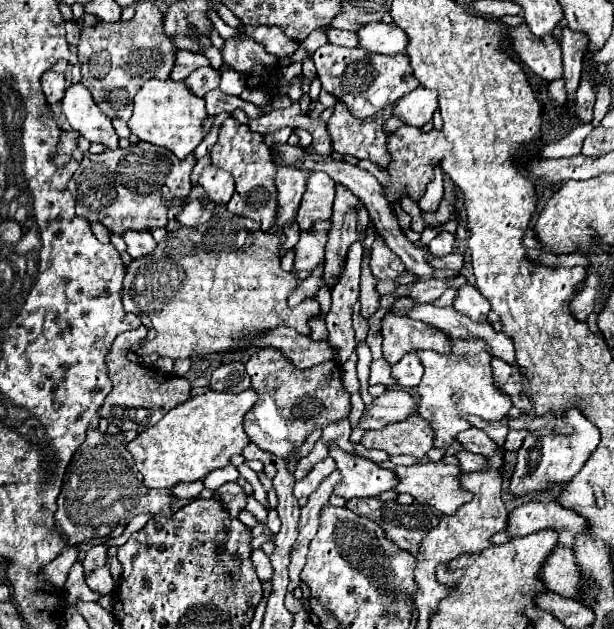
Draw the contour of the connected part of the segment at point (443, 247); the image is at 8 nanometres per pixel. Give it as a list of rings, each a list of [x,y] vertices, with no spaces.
[[[441,231],[439,234],[429,243],[428,249],[432,255],[442,257],[452,252],[453,244],[456,236],[447,232]]]

